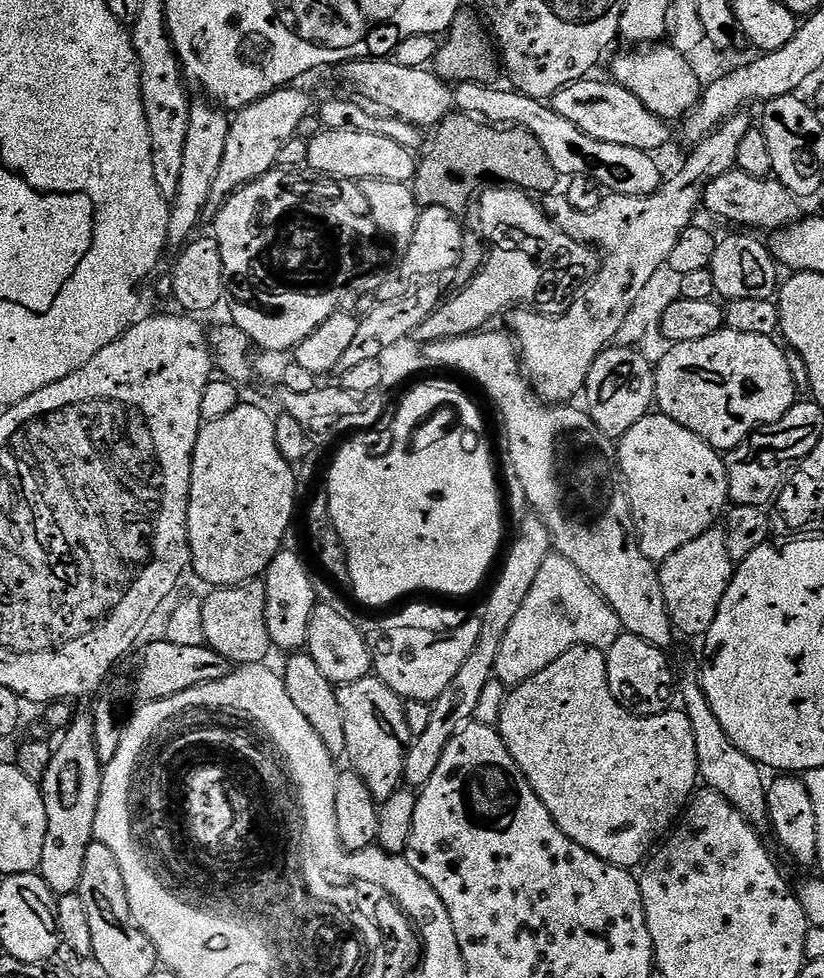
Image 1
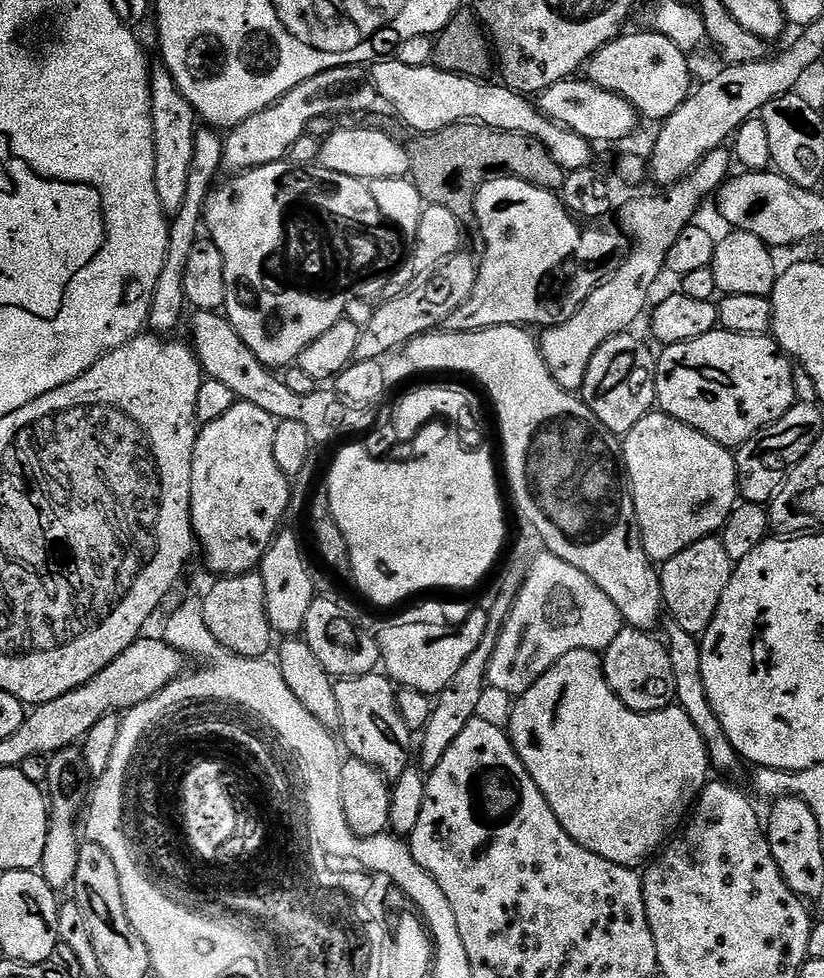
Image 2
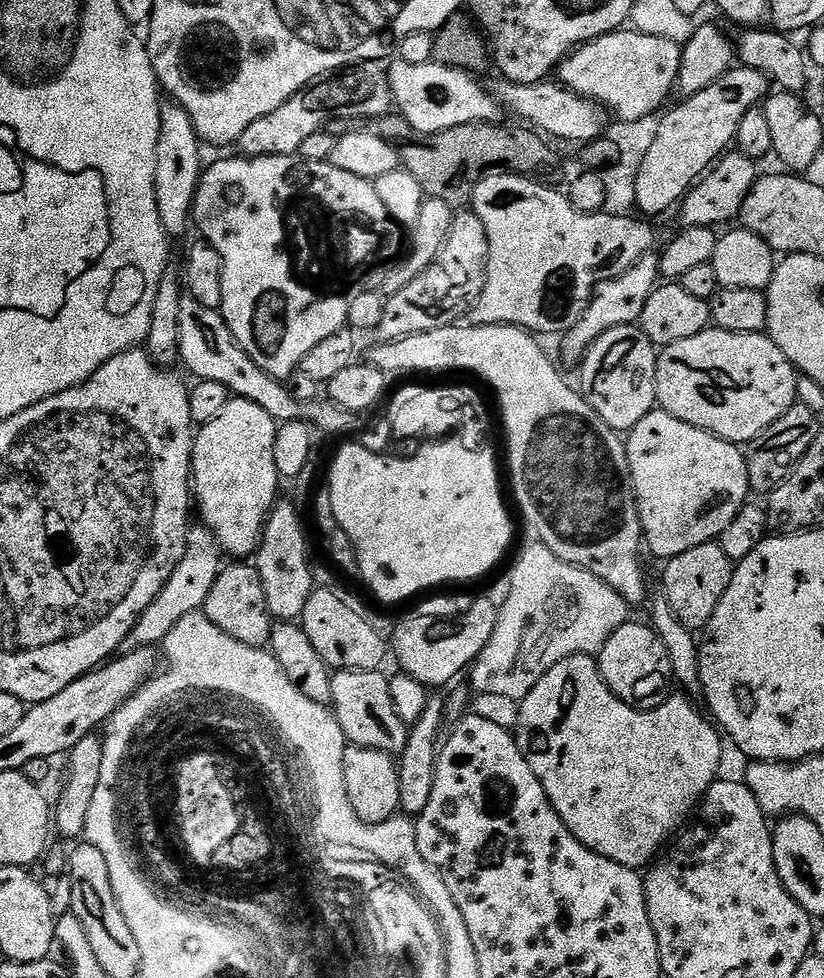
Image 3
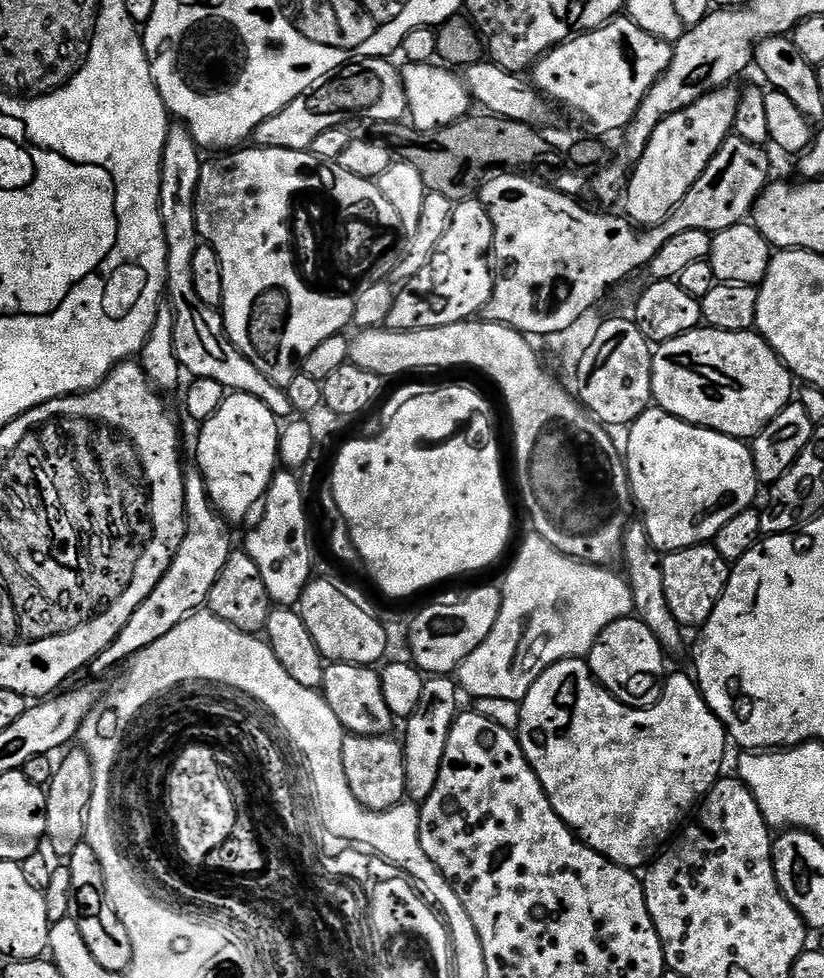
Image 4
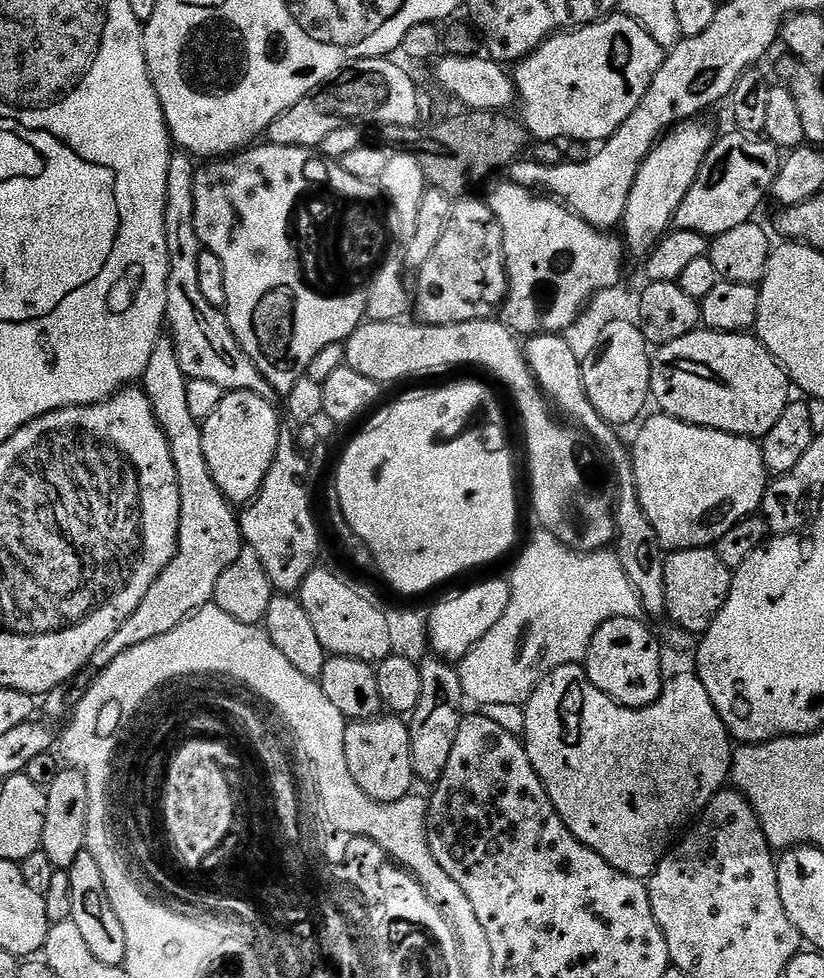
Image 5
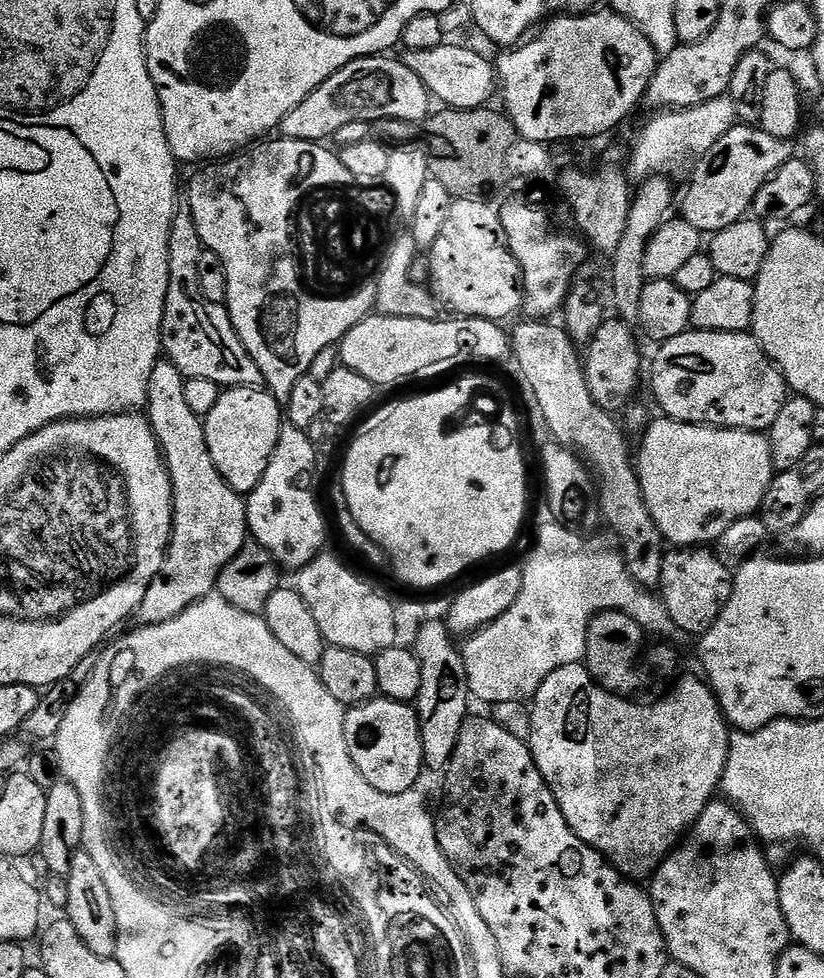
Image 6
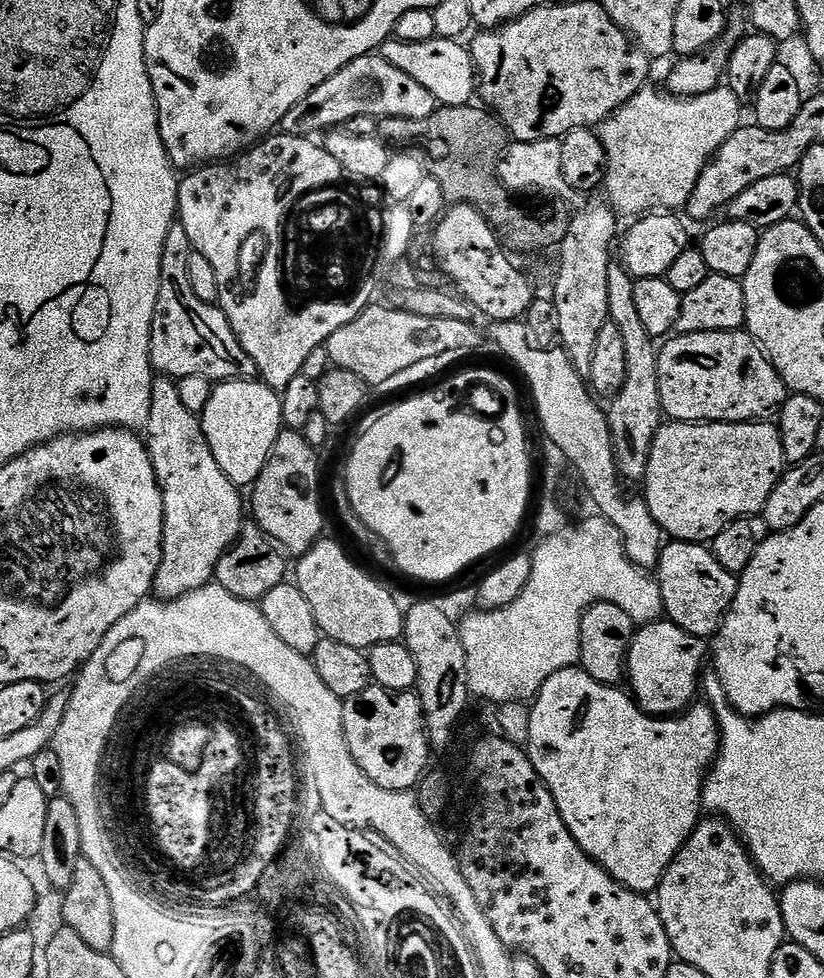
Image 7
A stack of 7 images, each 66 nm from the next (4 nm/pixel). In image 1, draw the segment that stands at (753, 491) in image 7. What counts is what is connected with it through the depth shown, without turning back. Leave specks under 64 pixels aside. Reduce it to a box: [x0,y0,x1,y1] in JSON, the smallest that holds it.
[618,416,730,562]

